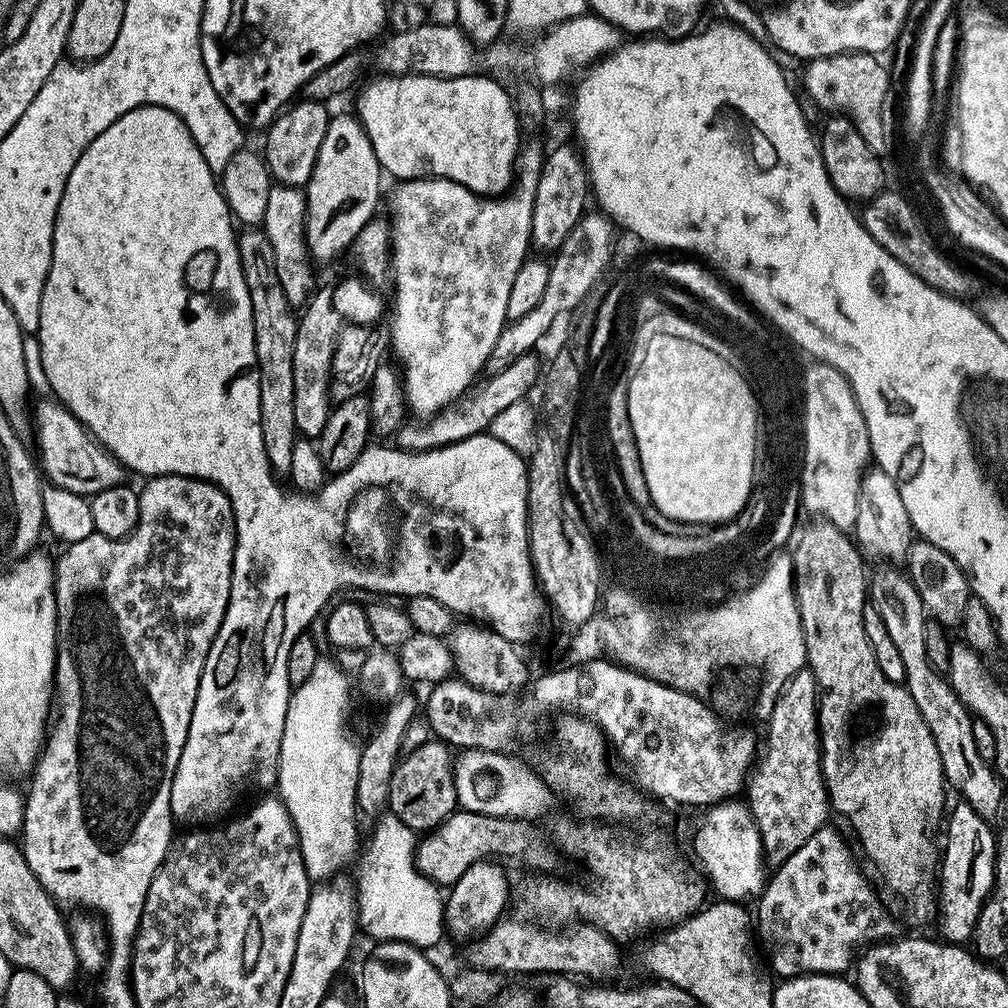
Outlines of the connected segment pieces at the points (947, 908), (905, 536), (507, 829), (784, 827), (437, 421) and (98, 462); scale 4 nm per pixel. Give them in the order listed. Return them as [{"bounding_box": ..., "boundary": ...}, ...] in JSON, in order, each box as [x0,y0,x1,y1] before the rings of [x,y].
[{"bounding_box":[938,802,997,945],"boundary":[[[957,802],[951,805],[946,816],[946,828],[948,824],[948,837],[942,840],[942,859],[938,864],[938,908],[940,904],[940,932],[949,944],[963,945],[971,941],[972,931],[978,922],[978,914],[982,906],[990,899],[992,888],[996,885],[996,842],[997,833],[989,821],[984,820],[978,810],[974,810],[969,804]]]},{"bounding_box":[852,469,914,564],"boundary":[[[869,469],[860,482],[858,518],[852,532],[857,547],[869,559],[884,558],[886,560],[883,561],[892,564],[900,564],[907,559],[908,548],[914,539],[912,523],[894,480],[880,469]]]},{"bounding_box":[416,810,558,888],"boundary":[[[458,810],[417,843],[416,868],[428,880],[433,880],[444,888],[451,887],[470,865],[483,859],[498,858],[498,855],[516,857],[530,869],[540,871],[537,872],[540,874],[553,873],[550,871],[558,866],[558,854],[535,828],[536,826],[529,821]]]},{"bounding_box":[746,666,830,866],"boundary":[[[805,666],[793,674],[792,677],[784,684],[780,691],[780,696],[773,706],[773,712],[766,719],[768,725],[768,749],[759,753],[758,759],[755,761],[754,767],[749,775],[746,785],[746,805],[752,812],[753,821],[755,822],[761,836],[761,846],[763,848],[763,857],[769,865],[779,866],[784,860],[790,858],[790,854],[794,854],[794,850],[798,850],[804,843],[810,839],[819,828],[825,827],[827,816],[830,816],[830,801],[828,799],[828,788],[824,785],[824,775],[820,769],[820,722],[818,719],[818,689],[816,679],[812,673],[812,669]]]},{"bounding_box":[394,354,542,452],"boundary":[[[525,354],[502,374],[494,374],[487,378],[481,379],[479,383],[468,389],[460,399],[442,409],[441,412],[435,412],[433,416],[417,419],[416,424],[405,422],[395,433],[394,440],[399,447],[410,452],[428,452],[431,448],[444,448],[448,444],[457,444],[471,436],[478,436],[487,433],[492,427],[494,418],[502,414],[502,410],[521,403],[524,396],[532,387],[537,387],[538,381],[542,376],[542,364],[535,360],[535,355]]]},{"bounding_box":[34,398,126,498],"boundary":[[[44,398],[34,408],[34,432],[36,428],[36,444],[40,447],[38,464],[43,475],[48,476],[57,488],[74,491],[80,496],[91,498],[102,490],[110,490],[114,486],[125,483],[126,469],[104,445],[97,442],[92,433],[64,407],[52,398]]]}]

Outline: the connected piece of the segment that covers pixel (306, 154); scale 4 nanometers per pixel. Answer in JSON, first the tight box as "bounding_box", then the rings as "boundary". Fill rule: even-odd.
{"bounding_box":[262,99,330,188],"boundary":[[[301,99],[299,103],[293,103],[287,111],[272,121],[266,132],[268,141],[264,144],[264,150],[262,149],[262,157],[271,172],[271,179],[276,184],[288,184],[291,188],[307,185],[311,178],[330,119],[327,103],[305,99]]]}

